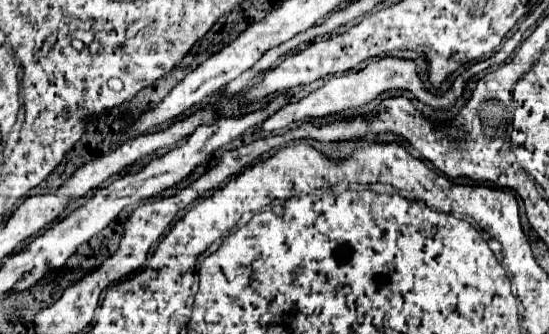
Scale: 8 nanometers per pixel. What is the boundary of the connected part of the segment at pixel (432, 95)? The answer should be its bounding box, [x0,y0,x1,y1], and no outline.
[261,53,505,133]

